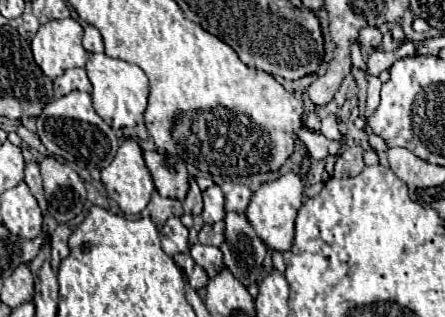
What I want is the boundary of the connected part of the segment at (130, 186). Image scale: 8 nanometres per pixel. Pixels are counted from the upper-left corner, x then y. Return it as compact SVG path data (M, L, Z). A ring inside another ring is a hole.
M125 140L119 146L113 162L101 170L101 180L107 194L125 214L141 212L155 191L153 178L147 170L143 150L137 140Z

